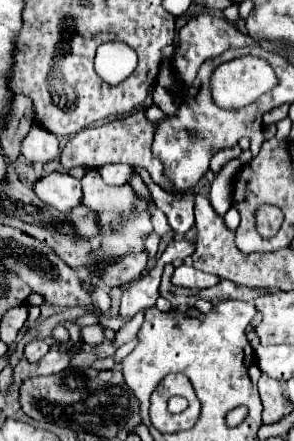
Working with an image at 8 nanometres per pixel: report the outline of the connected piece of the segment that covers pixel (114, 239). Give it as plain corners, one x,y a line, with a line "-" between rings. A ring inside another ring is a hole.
87,171
81,179
83,185
83,205
87,209
93,209
97,213
97,225
101,225
101,233
99,233
99,241
93,243
93,251
91,255
95,257
95,265
87,267
87,279
83,279
83,287
89,295
95,293
95,281
99,279
99,273
111,263
117,261
121,257
125,257
127,253
137,253
141,249
145,249
143,241
145,237
153,231
151,227
151,213
149,207
153,203
151,195
141,197
139,193
133,191
133,187
121,185
121,187
111,187
107,183
103,183
103,179
99,177
99,171

